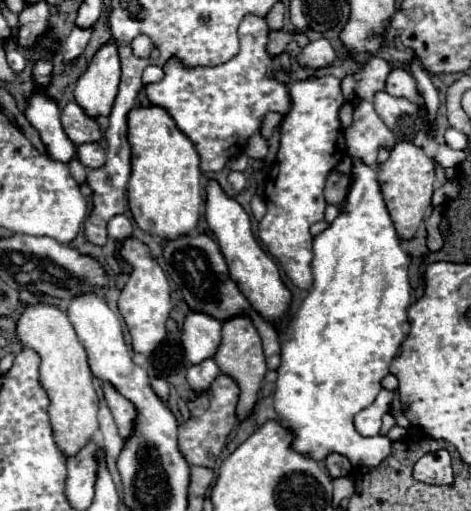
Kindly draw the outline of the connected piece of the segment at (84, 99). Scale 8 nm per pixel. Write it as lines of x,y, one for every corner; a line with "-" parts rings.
105,43
91,59
87,71
75,85
75,101
87,115
109,115
121,77
121,61
117,45

